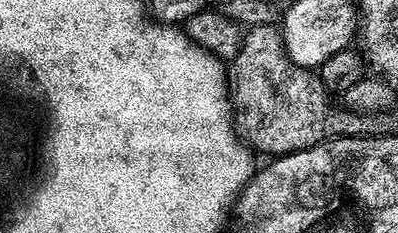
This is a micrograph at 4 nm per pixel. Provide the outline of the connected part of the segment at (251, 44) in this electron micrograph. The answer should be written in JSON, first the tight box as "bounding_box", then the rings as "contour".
{"bounding_box":[228,24,365,155],"contour":[[[275,24],[254,25],[243,34],[240,50],[230,61],[228,88],[236,128],[253,150],[261,149],[268,155],[293,153],[306,147],[314,147],[320,141],[333,137],[354,137],[365,132],[365,118],[359,112],[335,113],[328,109],[330,95],[322,87],[319,76],[311,69],[295,65],[284,49],[284,34]]]}

